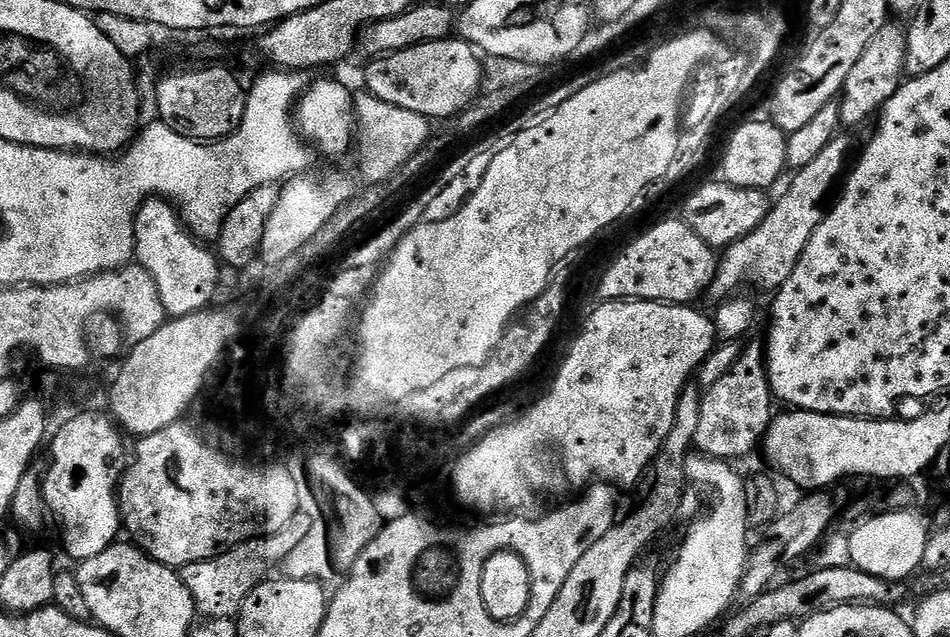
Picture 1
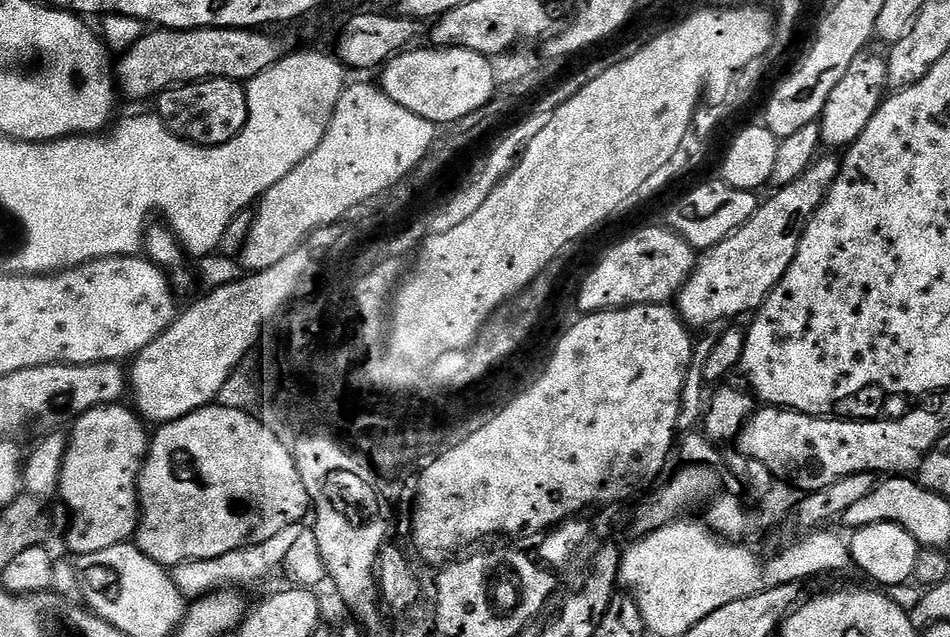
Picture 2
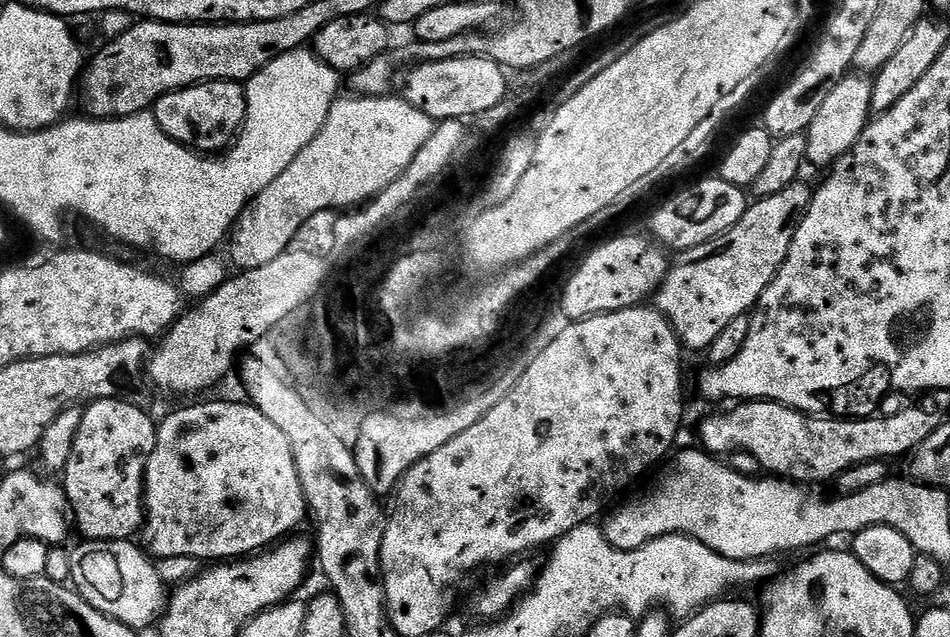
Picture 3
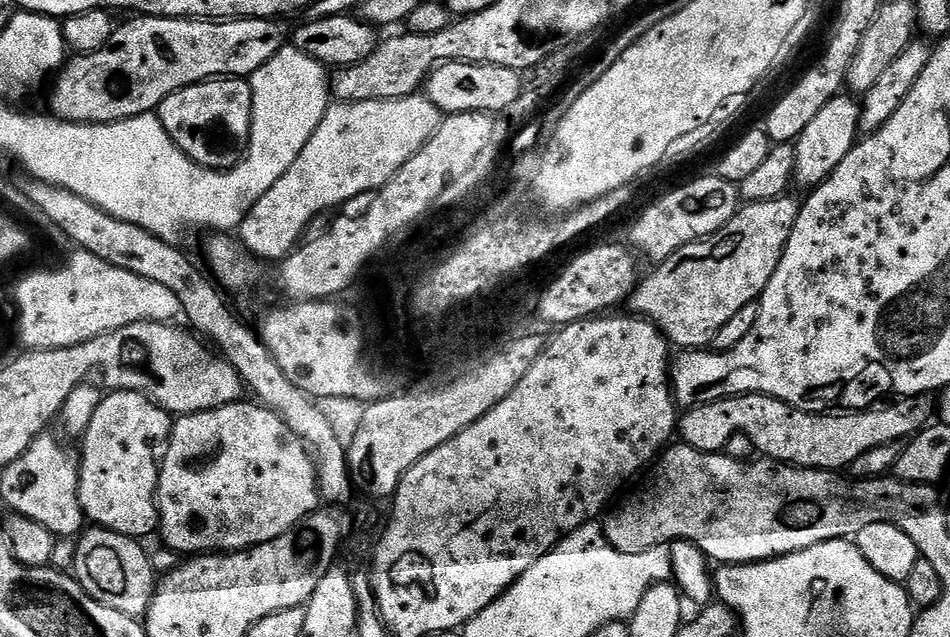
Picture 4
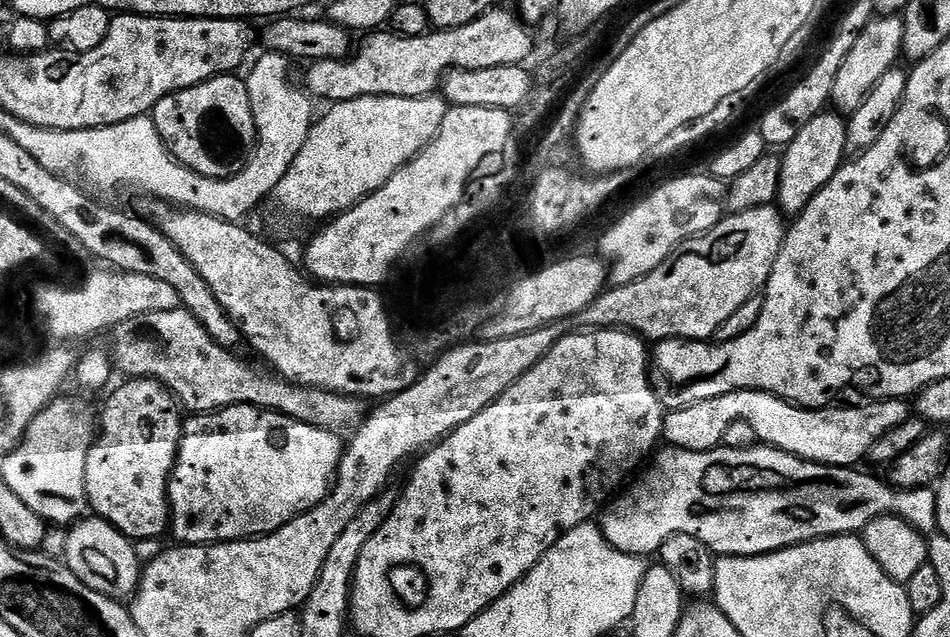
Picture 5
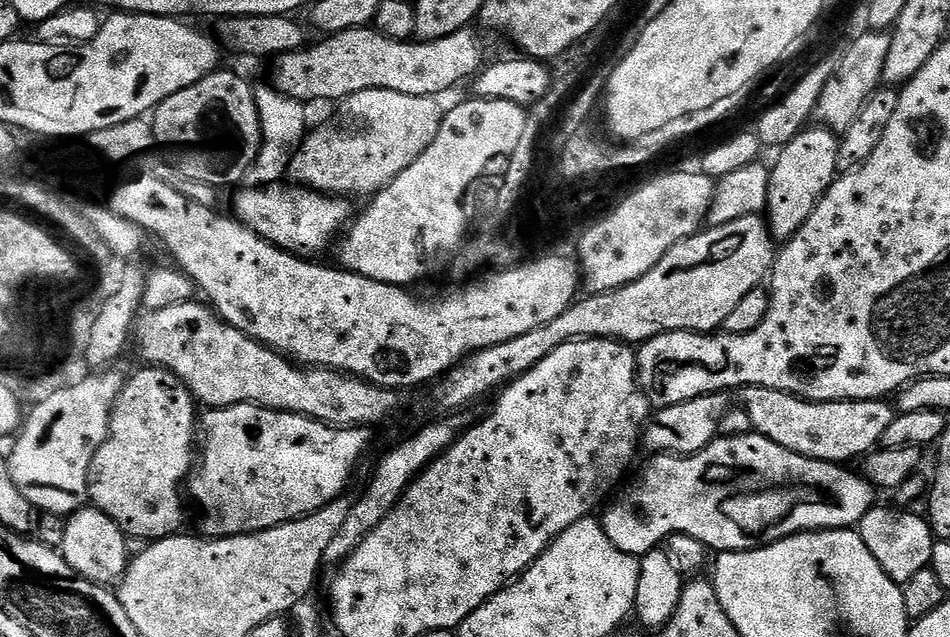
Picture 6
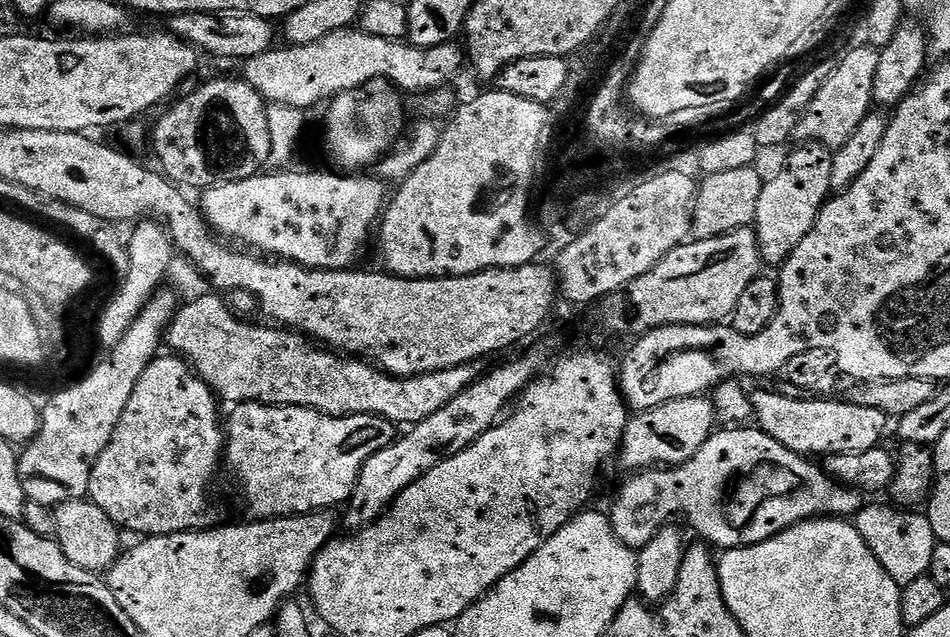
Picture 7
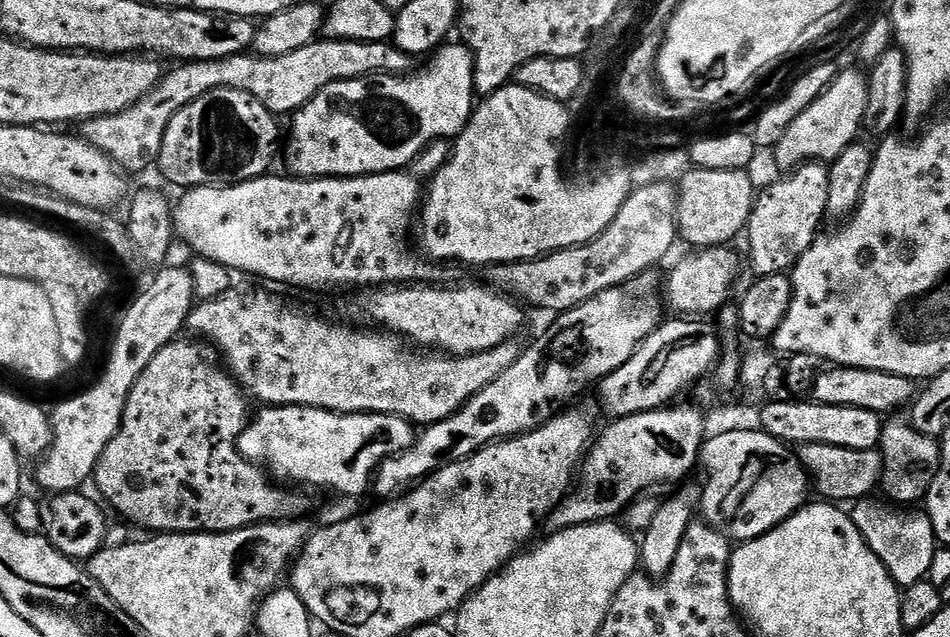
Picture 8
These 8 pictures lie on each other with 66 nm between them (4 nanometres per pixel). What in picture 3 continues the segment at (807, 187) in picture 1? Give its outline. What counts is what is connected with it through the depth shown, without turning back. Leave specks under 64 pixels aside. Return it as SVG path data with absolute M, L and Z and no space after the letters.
M797 182L773 196L761 196L749 203L746 214L742 214L742 218L737 224L730 226L730 230L715 236L702 246L688 248L671 261L666 278L654 293L654 307L668 319L685 349L708 349L714 338L718 338L718 334L726 330L726 325L733 318L749 315L755 309L766 286L772 284L782 262L786 262L786 254L790 254L790 242L794 242L794 234L810 206L812 193L811 187L807 188L804 182Z

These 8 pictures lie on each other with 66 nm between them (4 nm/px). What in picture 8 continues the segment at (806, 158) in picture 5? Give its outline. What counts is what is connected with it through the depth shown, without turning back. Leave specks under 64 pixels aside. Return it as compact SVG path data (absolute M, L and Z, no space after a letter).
M813 162L803 164L792 169L791 172L781 175L781 180L776 180L768 189L761 191L756 197L752 213L748 219L748 227L746 229L746 237L748 236L748 256L746 252L746 260L752 263L753 273L756 276L769 276L770 274L788 274L798 262L798 258L802 258L802 254L806 254L806 250L810 250L810 246L816 237L821 235L822 227L820 223L825 223L826 217L826 197L830 191L830 178L828 177L828 164L824 162Z

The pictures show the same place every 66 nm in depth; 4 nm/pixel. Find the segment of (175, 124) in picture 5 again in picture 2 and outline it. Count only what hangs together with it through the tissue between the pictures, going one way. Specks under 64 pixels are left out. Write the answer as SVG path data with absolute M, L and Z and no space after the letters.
M198 80L181 84L158 97L160 121L189 144L213 148L233 140L246 126L248 117L248 93L238 80Z

